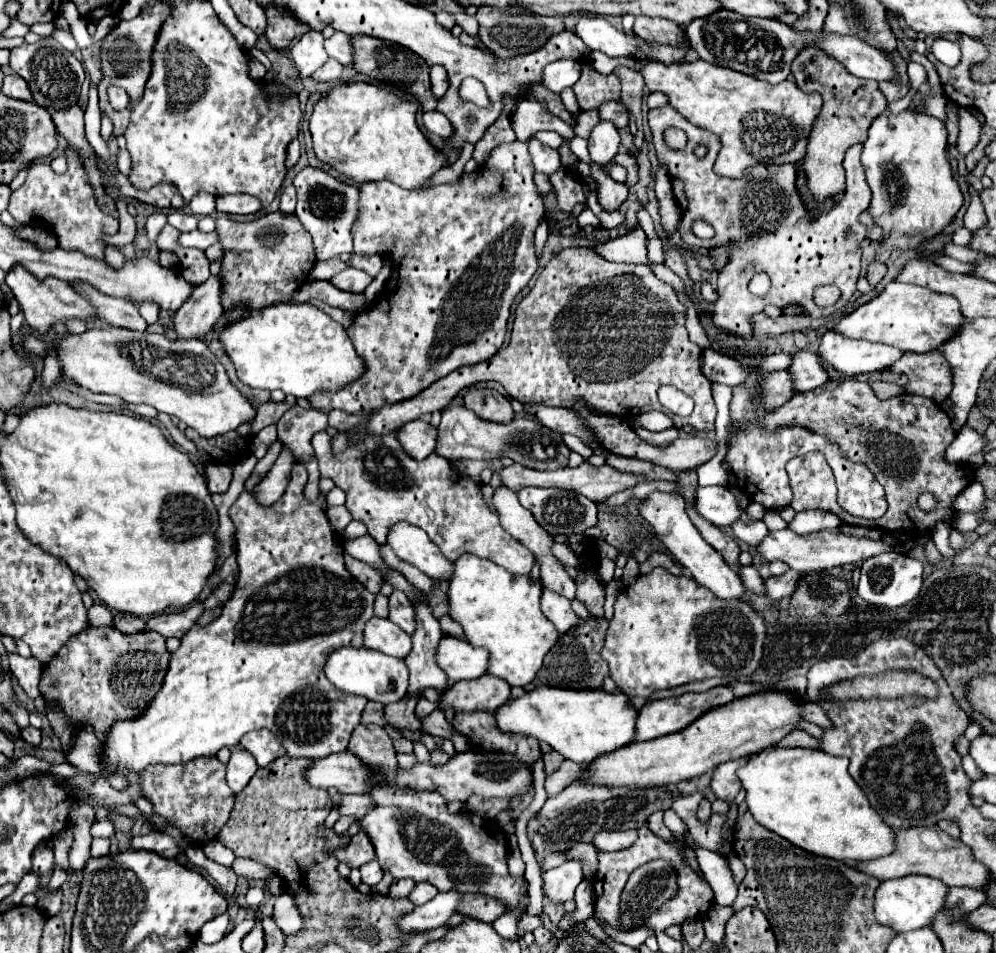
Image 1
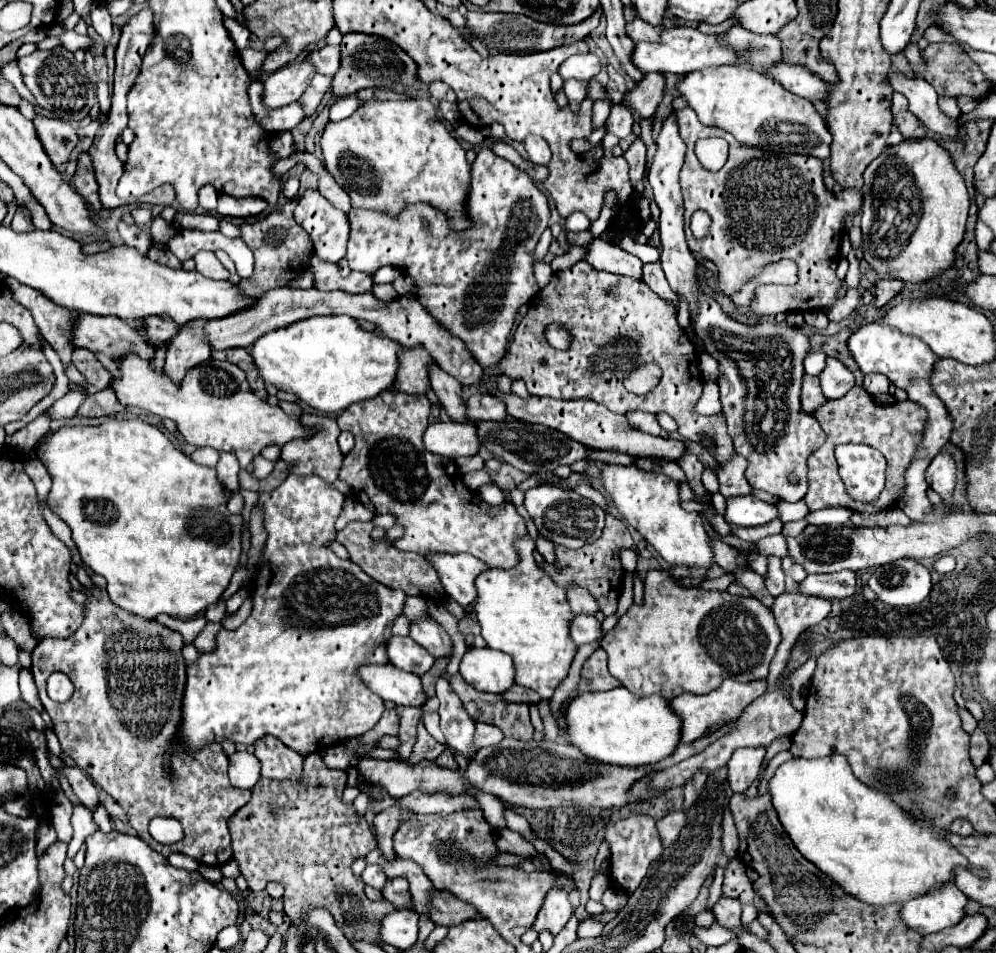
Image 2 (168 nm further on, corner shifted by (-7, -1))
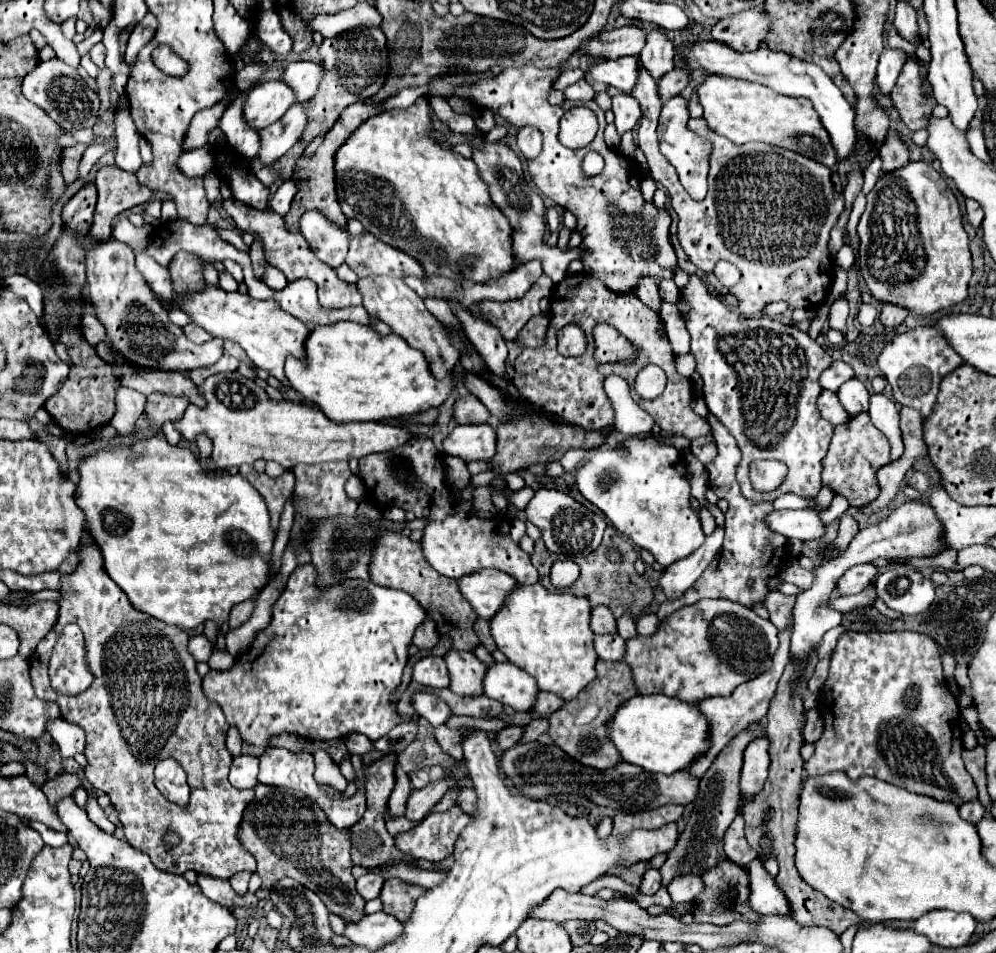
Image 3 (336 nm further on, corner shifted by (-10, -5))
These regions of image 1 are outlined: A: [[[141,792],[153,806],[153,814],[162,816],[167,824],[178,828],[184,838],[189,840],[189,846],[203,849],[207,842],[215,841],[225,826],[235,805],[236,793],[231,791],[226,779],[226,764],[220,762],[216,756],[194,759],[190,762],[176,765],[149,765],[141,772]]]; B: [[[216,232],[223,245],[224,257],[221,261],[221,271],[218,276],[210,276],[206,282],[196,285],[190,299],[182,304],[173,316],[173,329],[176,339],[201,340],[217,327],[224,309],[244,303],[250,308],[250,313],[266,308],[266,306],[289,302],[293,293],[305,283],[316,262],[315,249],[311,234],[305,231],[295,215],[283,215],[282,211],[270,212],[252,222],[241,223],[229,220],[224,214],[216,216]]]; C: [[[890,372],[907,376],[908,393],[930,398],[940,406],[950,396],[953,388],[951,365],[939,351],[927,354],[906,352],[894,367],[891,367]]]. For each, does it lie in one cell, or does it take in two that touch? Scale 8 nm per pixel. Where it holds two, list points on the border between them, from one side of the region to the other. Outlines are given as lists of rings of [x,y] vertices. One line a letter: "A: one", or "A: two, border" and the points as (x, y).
A: one
B: two, border (218, 276), (220, 304), (223, 309)
C: one

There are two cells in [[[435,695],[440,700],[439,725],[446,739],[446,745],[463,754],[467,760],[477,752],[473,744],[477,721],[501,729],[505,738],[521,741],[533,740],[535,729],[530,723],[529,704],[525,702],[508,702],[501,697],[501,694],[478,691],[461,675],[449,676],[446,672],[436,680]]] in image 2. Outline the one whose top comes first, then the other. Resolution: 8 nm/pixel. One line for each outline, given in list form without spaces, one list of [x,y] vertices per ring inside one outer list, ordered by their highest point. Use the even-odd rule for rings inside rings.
[[[445,672],[443,676],[447,677],[451,688],[456,692],[458,697],[460,697],[464,710],[466,710],[466,713],[468,713],[468,716],[470,716],[473,721],[494,725],[497,729],[502,730],[505,738],[521,741],[533,740],[535,729],[532,723],[530,723],[529,704],[525,702],[508,702],[501,697],[501,694],[489,694],[478,691],[474,689],[472,685],[469,685],[459,674],[449,676]]]
[[[442,675],[436,680],[435,695],[440,700],[439,725],[446,745],[469,760],[477,752],[473,744],[475,721],[464,710],[460,697],[451,688],[447,677]]]

